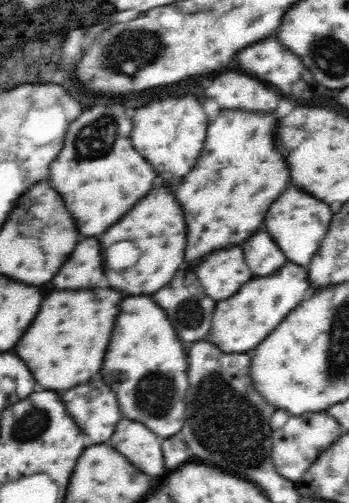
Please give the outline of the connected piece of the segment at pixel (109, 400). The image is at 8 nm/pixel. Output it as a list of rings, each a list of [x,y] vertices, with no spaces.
[[[90,382],[66,390],[62,400],[68,414],[92,440],[92,444],[106,442],[123,418],[116,404],[116,396],[102,382]]]

